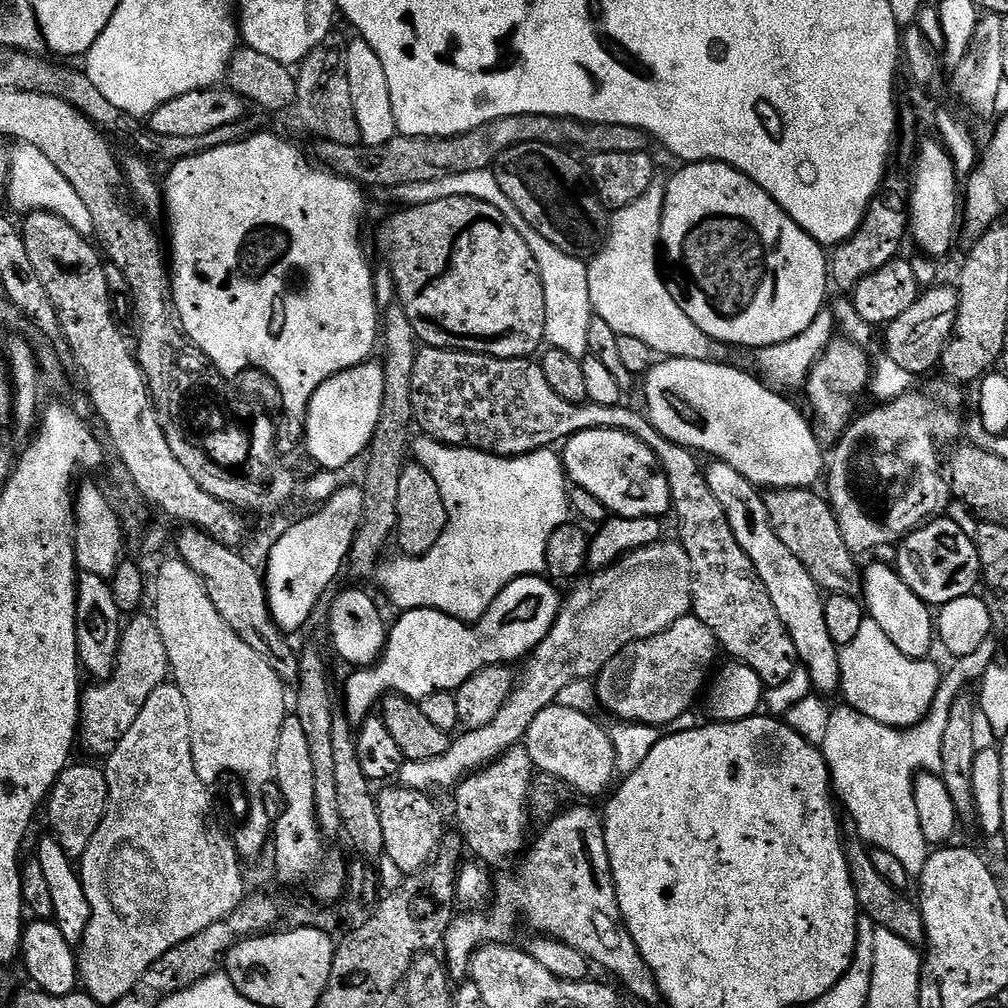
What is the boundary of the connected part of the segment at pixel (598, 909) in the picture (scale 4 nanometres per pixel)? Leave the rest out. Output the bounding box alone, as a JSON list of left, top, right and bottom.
[443,807,662,1005]

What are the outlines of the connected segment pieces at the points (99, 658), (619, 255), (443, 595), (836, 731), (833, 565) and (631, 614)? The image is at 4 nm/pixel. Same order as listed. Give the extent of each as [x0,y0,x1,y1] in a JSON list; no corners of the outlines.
[[75,572,122,682],[587,182,718,361],[374,438,570,622],[822,707,930,878],[762,488,858,594],[398,542,692,794]]

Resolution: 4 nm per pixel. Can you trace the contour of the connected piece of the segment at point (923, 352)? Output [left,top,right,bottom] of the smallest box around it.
[884,284,959,376]

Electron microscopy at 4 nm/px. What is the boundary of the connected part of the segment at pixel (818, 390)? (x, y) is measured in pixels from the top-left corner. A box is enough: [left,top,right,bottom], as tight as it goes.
[806,338,870,434]

